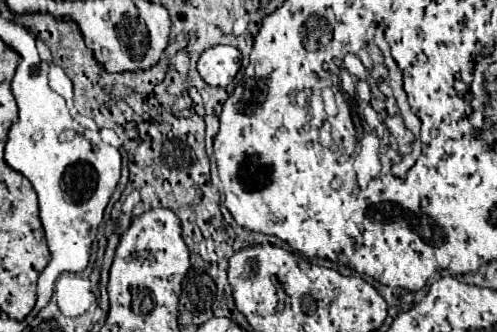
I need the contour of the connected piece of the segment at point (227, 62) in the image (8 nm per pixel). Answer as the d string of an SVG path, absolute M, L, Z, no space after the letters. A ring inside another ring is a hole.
M215 45L197 61L197 71L207 85L225 87L229 85L241 67L241 53L231 45Z

